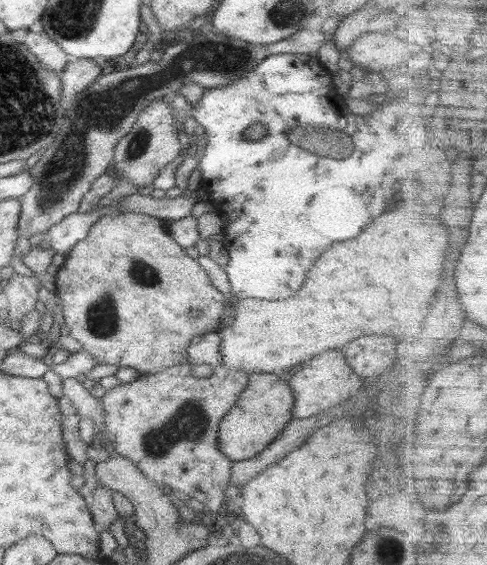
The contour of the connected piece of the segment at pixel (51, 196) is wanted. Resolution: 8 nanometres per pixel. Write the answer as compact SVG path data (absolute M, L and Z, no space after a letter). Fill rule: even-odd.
M300 29L294 35L268 45L254 45L221 33L217 33L216 37L210 37L206 41L192 41L192 43L180 43L180 41L175 39L174 43L164 49L163 56L158 62L151 62L149 59L143 60L138 66L124 69L118 67L114 72L96 77L90 87L79 91L67 102L64 109L68 109L68 111L64 115L59 134L46 147L40 161L30 169L32 185L28 187L22 197L18 198L21 205L18 235L28 238L37 233L46 233L50 227L62 221L66 216L78 212L79 203L82 201L84 194L92 187L97 177L107 173L106 170L113 163L114 148L118 140L134 127L138 115L152 101L160 101L160 99L175 95L182 88L182 85L186 85L186 83L198 84L205 89L222 87L232 83L234 79L246 77L250 71L254 71L254 67L262 59L274 55L274 51L278 51L278 54L286 54L287 52L298 54L316 53L322 45L326 45L328 39L328 34L322 33L322 31L314 31L314 29Z

